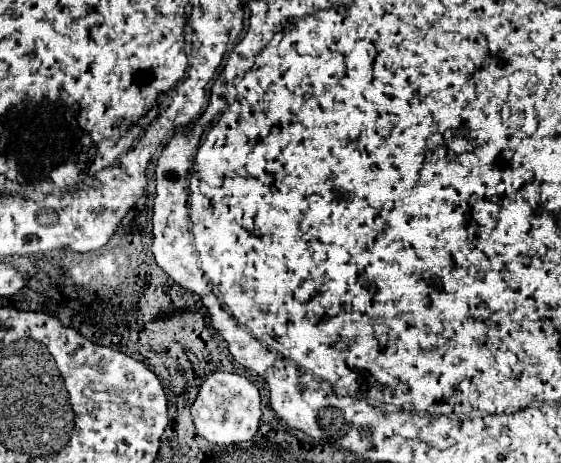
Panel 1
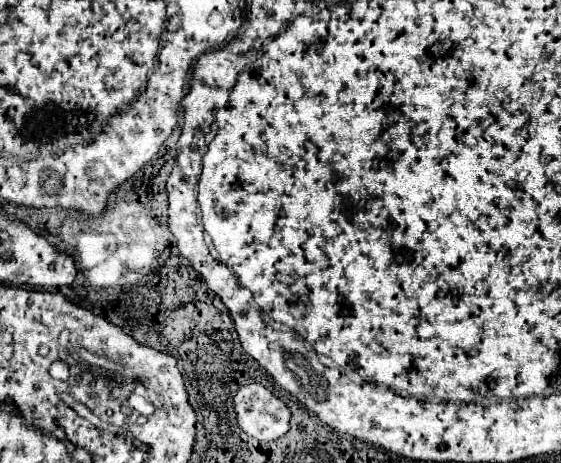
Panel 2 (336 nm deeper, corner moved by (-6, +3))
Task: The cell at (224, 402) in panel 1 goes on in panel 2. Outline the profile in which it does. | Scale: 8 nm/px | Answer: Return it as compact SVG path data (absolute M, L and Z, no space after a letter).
M260 383L242 385L234 397L238 425L258 441L274 441L290 429L290 409Z

